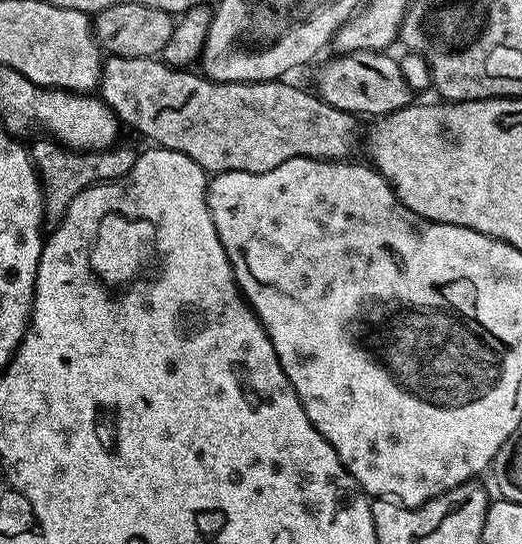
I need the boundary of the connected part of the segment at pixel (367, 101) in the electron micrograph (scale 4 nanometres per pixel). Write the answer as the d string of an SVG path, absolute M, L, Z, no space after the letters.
M381 51L346 53L327 62L317 73L318 96L339 110L358 116L385 116L412 104L415 93L402 77L400 62Z

